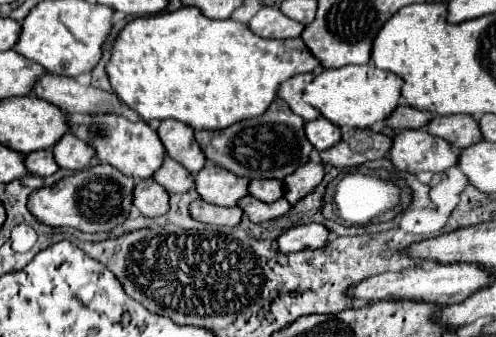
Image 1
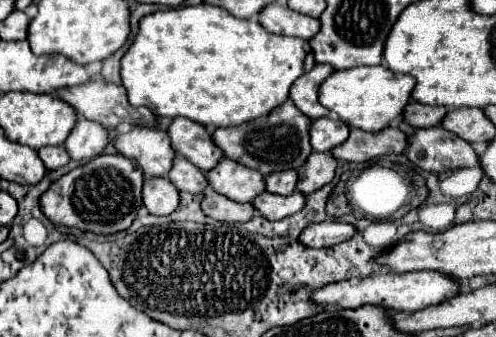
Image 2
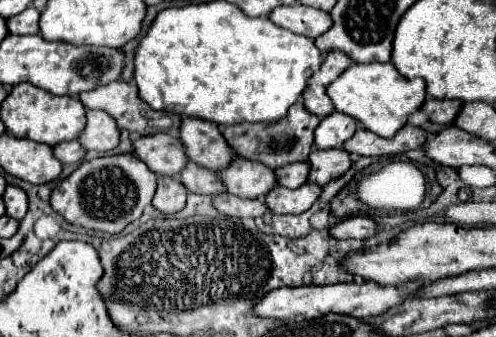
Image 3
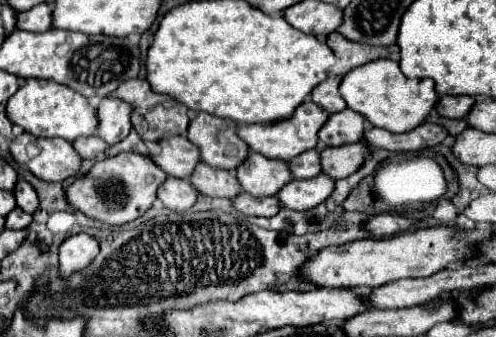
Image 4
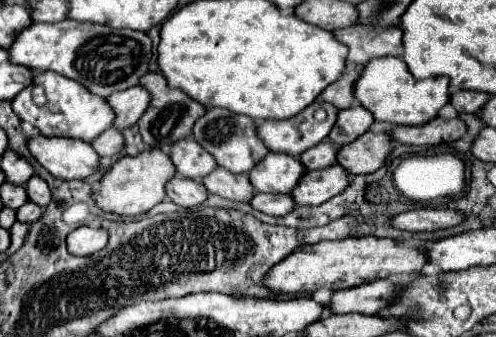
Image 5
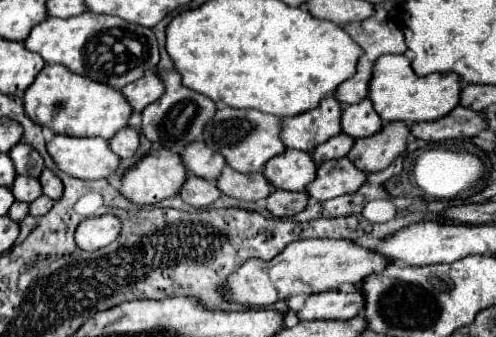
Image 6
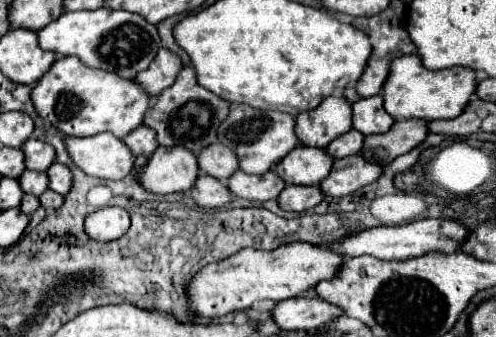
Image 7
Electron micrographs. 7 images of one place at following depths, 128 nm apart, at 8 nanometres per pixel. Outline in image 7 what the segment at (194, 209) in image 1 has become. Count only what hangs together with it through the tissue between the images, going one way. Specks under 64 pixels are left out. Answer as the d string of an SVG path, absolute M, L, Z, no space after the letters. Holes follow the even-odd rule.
M290 184L278 196L280 208L288 210L288 212L310 210L310 208L318 206L322 200L324 200L324 194L320 192L318 186L292 186Z

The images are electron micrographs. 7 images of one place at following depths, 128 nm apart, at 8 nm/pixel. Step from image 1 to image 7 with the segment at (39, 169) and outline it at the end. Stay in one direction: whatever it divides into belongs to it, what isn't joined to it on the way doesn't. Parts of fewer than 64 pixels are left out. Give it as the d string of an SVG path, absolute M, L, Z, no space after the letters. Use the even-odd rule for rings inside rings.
M138 126L134 132L130 132L126 138L124 138L126 146L134 152L134 156L146 156L150 158L158 144L156 144L156 132L152 132L152 128L148 126Z

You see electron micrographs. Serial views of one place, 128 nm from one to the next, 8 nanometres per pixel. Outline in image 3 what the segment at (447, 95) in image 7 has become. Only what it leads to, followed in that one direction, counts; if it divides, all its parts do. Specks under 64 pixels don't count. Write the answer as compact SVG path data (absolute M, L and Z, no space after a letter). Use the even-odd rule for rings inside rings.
M372 62L372 64L352 64L344 74L340 74L330 86L328 96L338 112L356 118L366 130L392 138L400 128L406 126L408 116L422 108L426 100L426 82L422 78L404 78L396 72L392 62Z

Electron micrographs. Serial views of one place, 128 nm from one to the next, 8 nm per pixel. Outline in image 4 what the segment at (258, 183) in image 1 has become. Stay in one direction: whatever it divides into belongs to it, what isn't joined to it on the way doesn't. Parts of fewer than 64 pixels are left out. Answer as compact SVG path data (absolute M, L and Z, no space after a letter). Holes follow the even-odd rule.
M312 148L302 152L300 156L290 160L290 170L294 178L314 178L320 174L320 148Z

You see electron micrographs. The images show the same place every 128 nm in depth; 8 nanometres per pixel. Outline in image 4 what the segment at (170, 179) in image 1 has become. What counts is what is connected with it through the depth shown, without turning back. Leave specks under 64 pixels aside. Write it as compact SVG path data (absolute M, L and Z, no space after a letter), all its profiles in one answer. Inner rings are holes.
M198 164L190 182L200 194L206 194L206 196L232 198L240 194L240 182L236 180L236 172L218 170L208 164Z

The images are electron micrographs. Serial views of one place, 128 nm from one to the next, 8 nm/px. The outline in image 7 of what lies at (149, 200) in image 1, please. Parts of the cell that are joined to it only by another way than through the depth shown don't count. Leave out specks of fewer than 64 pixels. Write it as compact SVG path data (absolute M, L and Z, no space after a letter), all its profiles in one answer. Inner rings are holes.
M200 174L198 182L192 188L192 198L198 206L200 204L220 204L222 208L232 200L232 192L228 192L228 186L222 184L220 180L208 174Z

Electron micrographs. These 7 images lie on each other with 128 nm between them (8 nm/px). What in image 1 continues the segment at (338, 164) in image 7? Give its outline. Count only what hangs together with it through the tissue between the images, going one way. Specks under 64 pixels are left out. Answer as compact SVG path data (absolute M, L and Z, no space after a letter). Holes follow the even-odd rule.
M244 196L238 202L238 206L244 210L244 214L252 222L268 222L268 220L280 218L292 208L292 204L288 204L284 198L280 198L276 202L270 202L270 204L264 204L262 200L256 200L254 196Z

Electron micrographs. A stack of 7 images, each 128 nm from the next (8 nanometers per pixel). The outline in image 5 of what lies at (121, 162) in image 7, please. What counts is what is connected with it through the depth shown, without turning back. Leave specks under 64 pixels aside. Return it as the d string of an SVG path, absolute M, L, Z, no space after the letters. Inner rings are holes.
M42 134L28 142L32 156L56 178L82 180L100 166L100 156L92 144L76 138L46 138Z

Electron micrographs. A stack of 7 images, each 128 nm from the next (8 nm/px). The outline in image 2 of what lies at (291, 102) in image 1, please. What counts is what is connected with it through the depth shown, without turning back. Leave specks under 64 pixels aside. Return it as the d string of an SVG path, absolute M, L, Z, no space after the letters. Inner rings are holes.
M316 64L310 72L302 74L290 88L290 98L294 100L294 104L298 106L300 112L304 112L310 120L316 118L324 118L328 116L328 108L324 108L318 102L318 88L320 84L332 74L332 66L328 64Z

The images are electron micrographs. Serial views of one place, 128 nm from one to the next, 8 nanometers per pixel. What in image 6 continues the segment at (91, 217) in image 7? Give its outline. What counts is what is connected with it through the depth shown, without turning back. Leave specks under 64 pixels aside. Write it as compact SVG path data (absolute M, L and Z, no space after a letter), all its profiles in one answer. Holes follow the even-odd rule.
M114 214L86 218L76 228L76 244L84 250L98 250L98 248L114 242L118 238L120 230L122 230L122 222Z

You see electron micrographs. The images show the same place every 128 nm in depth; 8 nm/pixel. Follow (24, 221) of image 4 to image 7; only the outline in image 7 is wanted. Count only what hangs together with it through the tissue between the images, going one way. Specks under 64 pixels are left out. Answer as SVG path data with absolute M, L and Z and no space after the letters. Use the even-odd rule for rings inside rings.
M50 188L40 196L40 204L44 208L60 208L64 204L64 196L60 196L58 192L52 192Z

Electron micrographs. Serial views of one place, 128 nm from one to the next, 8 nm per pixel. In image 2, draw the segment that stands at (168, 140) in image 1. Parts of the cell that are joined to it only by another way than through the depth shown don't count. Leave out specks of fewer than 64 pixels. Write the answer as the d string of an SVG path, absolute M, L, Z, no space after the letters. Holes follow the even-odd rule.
M174 118L168 126L168 136L172 140L172 148L204 172L212 170L224 158L220 148L216 148L208 128L196 124L194 120Z

